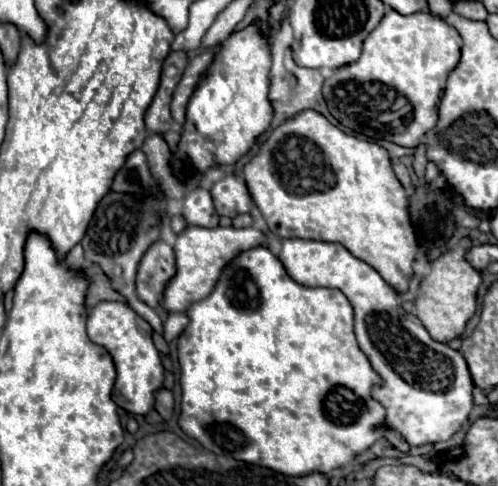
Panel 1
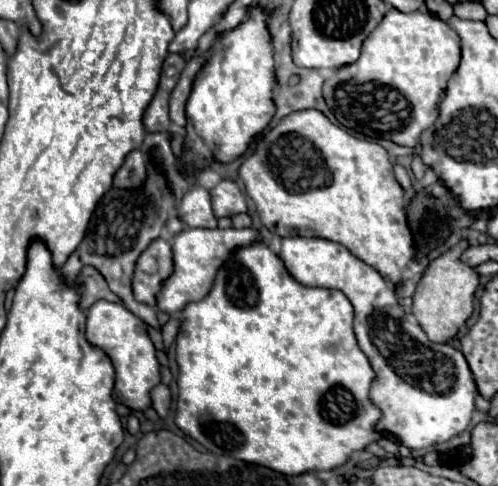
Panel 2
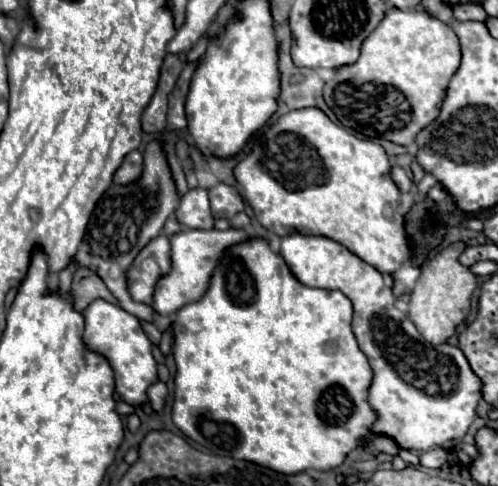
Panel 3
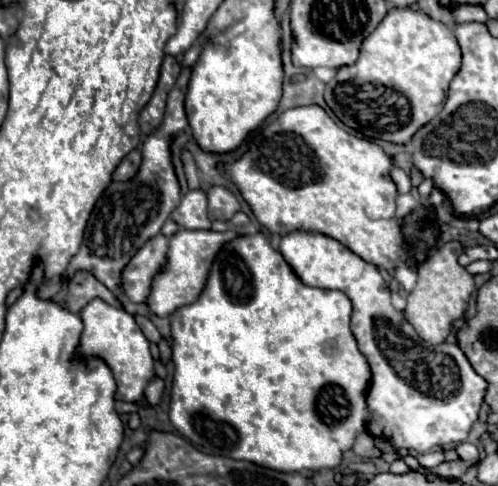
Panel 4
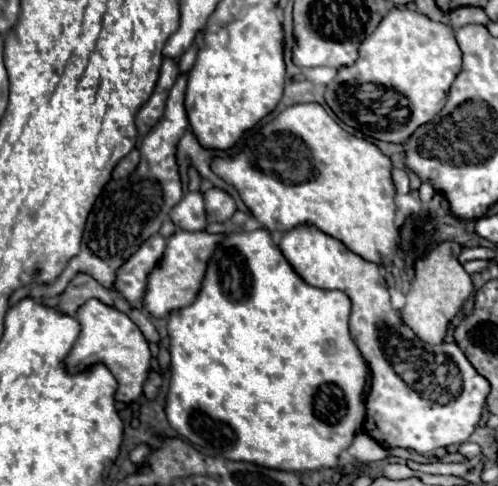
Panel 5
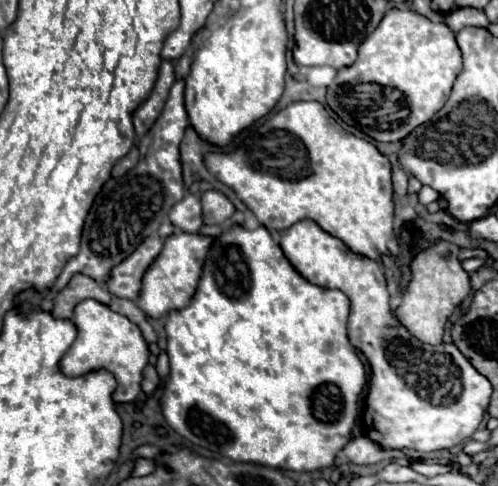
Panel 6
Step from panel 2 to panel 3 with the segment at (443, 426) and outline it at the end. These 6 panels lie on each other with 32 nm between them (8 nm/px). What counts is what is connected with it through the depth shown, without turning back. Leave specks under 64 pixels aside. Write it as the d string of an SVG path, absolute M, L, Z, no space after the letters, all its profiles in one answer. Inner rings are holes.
M290 234L282 238L280 256L302 284L336 288L354 304L352 332L374 372L368 394L368 402L376 412L374 434L392 438L398 448L418 452L466 436L482 398L482 380L472 372L458 346L428 344L406 314L394 306L392 290L384 284L382 274L340 242L326 236Z

